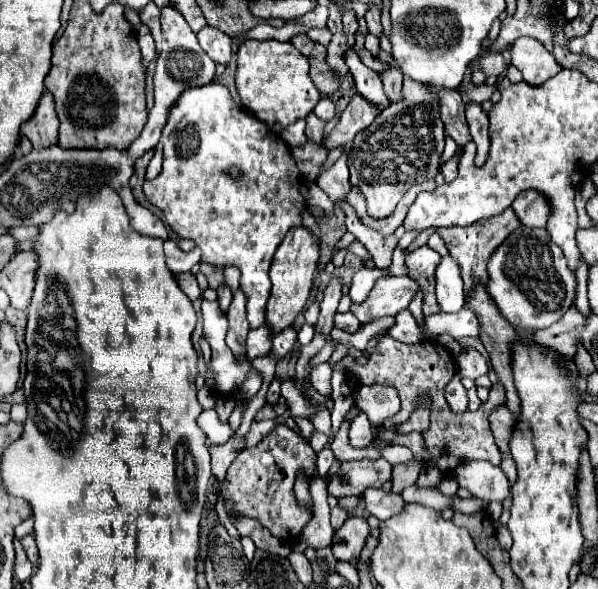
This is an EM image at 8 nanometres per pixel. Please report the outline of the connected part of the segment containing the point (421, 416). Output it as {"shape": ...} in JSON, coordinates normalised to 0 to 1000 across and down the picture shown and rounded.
{"shape":[[[701,674],[701,688],[697,694],[687,701],[684,715],[677,715],[674,722],[664,725],[664,735],[687,735],[687,732],[697,732],[697,735],[707,735],[717,728],[717,677],[714,674]]]}

